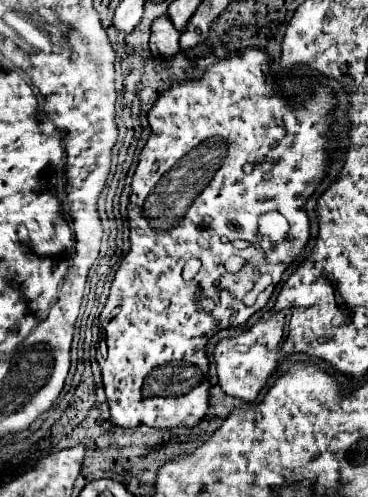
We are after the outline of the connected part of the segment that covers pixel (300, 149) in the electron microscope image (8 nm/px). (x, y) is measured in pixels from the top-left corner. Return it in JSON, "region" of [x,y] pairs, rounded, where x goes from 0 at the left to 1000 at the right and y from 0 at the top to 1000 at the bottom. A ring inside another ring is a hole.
{"region":[[[701,95],[636,107],[625,119],[571,131],[538,163],[473,167],[424,199],[397,231],[408,272],[380,304],[348,404],[359,497],[329,523],[329,529],[337,525],[332,541],[304,565],[299,598],[288,606],[293,618],[283,622],[283,630],[310,630],[310,638],[283,660],[293,714],[272,726],[272,742],[304,851],[321,859],[533,859],[571,815],[571,763],[554,763],[571,734],[560,718],[565,686],[603,662],[663,654],[707,626],[761,569],[766,549],[821,513],[842,481],[842,441],[826,412],[880,360],[897,332],[897,308],[918,304],[918,288],[897,272],[897,227],[913,215],[913,199],[902,183],[853,175],[842,203],[780,209],[772,195],[739,187],[726,155],[712,155],[712,119],[723,119],[723,111],[712,111]],[[734,421],[777,433],[788,449],[772,493],[734,493],[723,481],[701,481],[696,489],[690,465],[701,433]],[[647,481],[668,485],[674,497],[641,501],[636,485]],[[630,513],[652,513],[674,525],[647,549],[620,549],[609,541],[609,525]],[[522,517],[549,525],[549,541],[522,569],[505,569],[495,561],[495,537]],[[717,549],[739,557],[739,569],[701,590],[696,610],[668,614],[663,598]],[[505,734],[538,738],[543,751],[505,746]]]}

